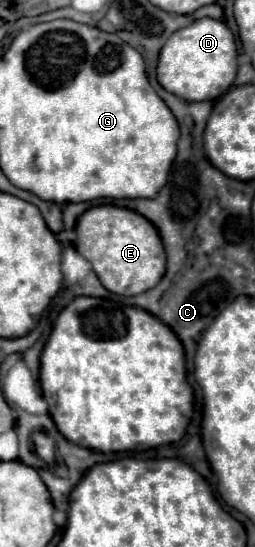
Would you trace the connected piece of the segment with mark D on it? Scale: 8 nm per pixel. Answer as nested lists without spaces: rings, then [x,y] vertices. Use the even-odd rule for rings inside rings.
[[[204,17],[170,35],[168,43],[160,51],[158,69],[156,69],[158,83],[166,91],[186,101],[218,99],[234,83],[236,67],[238,67],[236,57],[238,57],[238,51],[236,51],[234,35],[226,27],[226,23]]]

